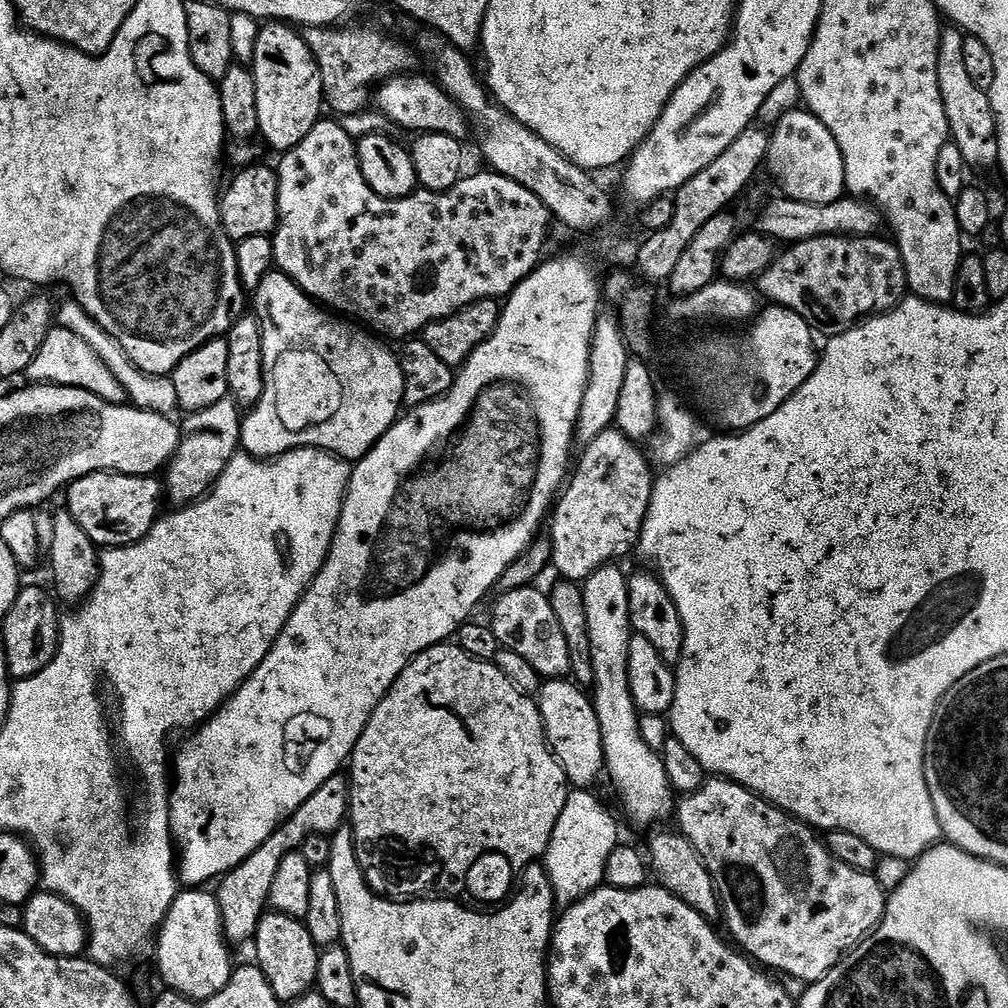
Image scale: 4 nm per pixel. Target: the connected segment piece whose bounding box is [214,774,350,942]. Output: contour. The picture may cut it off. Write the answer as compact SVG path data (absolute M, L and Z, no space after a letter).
M337 774L331 776L298 810L294 815L288 817L280 827L262 842L254 854L250 854L231 872L227 873L219 881L220 889L215 889L214 895L220 907L220 918L224 923L224 934L229 941L248 940L251 941L256 934L256 927L260 917L264 915L269 907L268 895L270 885L274 883L274 874L278 870L278 862L286 858L286 854L297 851L301 842L310 834L322 834L328 836L335 834L337 830L349 819L350 816L350 780L347 775Z

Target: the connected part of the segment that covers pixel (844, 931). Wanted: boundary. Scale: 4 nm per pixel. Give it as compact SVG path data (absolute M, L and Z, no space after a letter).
M727 778L705 779L696 791L687 793L681 800L684 801L681 804L679 801L674 812L675 819L680 819L679 831L698 850L706 870L710 870L716 895L720 897L722 920L728 923L731 939L757 965L768 970L777 968L803 982L821 980L841 956L880 924L886 888L884 892L873 873L838 862L830 854L827 843L816 837L819 836L817 829L803 820Z

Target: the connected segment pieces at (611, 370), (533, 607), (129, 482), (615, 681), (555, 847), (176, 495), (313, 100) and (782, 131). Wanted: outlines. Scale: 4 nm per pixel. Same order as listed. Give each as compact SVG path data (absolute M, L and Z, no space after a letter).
M601 311L594 322L594 334L590 346L588 363L588 385L582 394L582 404L576 422L574 440L577 445L587 446L594 442L598 434L611 429L618 414L618 397L622 391L623 375L630 359L630 349L624 339L624 330L620 327L620 317L615 311Z
M536 586L501 591L499 595L492 608L490 627L500 646L526 658L526 662L538 670L541 678L567 677L572 671L570 649L566 646L566 634L562 634L562 626L554 615L554 606L550 606L547 595L543 591L540 593Z
M95 472L83 476L68 485L66 510L74 522L78 522L78 526L90 534L97 546L109 549L136 544L143 536L147 536L161 515L162 484L156 479L155 475L127 476L121 472Z
M615 563L603 564L583 581L584 601L586 602L586 626L590 626L590 658L594 666L594 682L590 685L592 705L596 708L598 722L602 730L602 746L606 776L612 779L620 800L624 803L624 812L636 824L656 824L659 820L671 817L674 812L674 793L666 778L666 766L662 766L659 751L644 741L640 733L640 720L634 698L630 694L628 682L628 647L633 638L628 605L628 576Z
M572 790L566 798L566 806L562 806L562 814L558 814L558 822L554 822L554 830L550 834L550 842L542 857L542 867L550 878L552 892L556 903L567 906L579 900L581 896L589 896L596 888L604 884L606 862L616 845L621 843L620 828L612 817L612 812L595 796L592 790Z
M233 399L219 400L214 402L214 406L189 412L183 418L180 445L166 465L168 477L163 477L162 480L167 499L169 496L176 506L187 506L200 497L207 496L215 486L216 479L226 470L230 458L241 447L242 409Z
M267 21L260 29L250 67L257 87L259 133L277 153L288 152L310 134L323 115L324 83L313 52L293 25Z
M807 110L788 112L771 129L772 141L768 147L767 171L772 171L774 179L780 183L785 197L798 202L829 204L845 195L844 163L842 150L834 142L834 134Z

